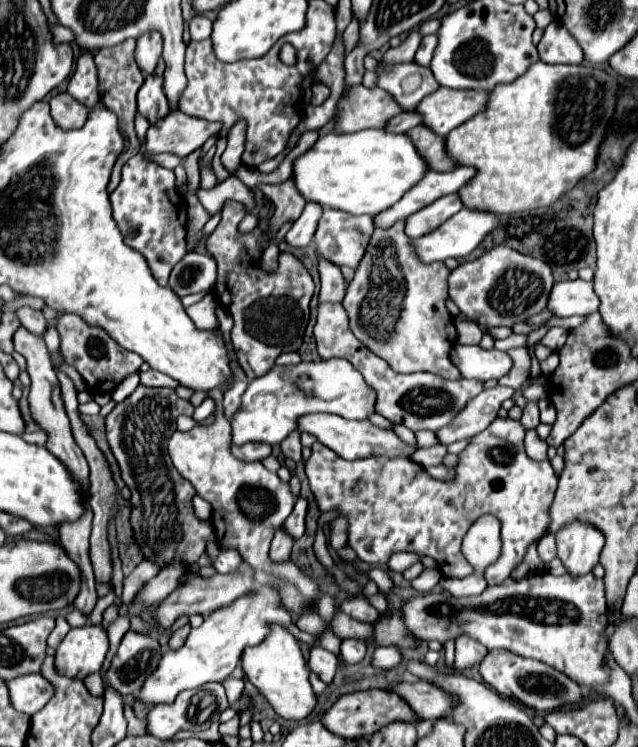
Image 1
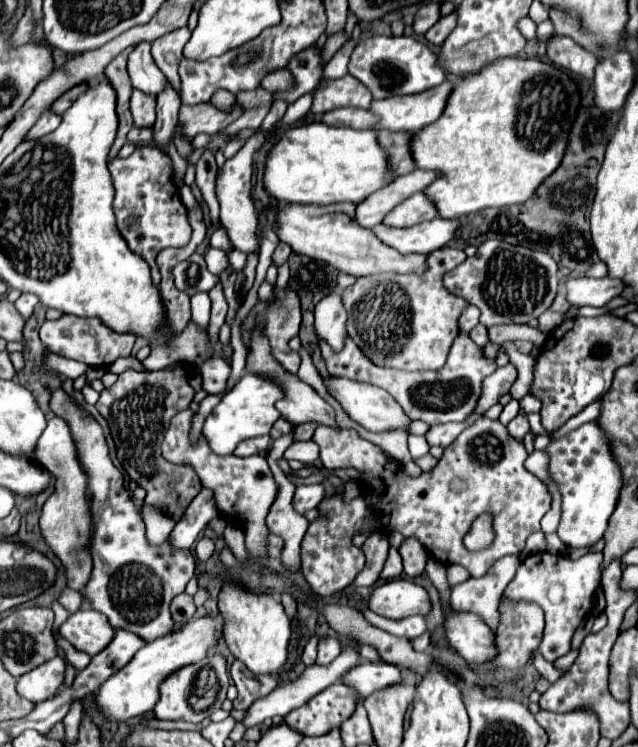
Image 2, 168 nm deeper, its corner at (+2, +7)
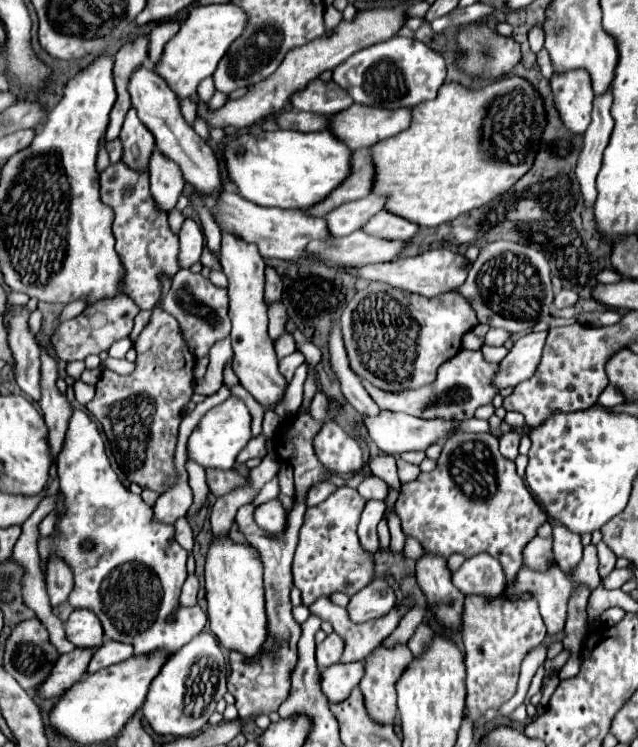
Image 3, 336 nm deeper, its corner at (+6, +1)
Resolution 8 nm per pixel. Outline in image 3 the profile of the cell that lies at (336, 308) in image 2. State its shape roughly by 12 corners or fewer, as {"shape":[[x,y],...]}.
{"shape":[[332,324],[330,358],[344,398],[362,414],[378,416],[360,378],[350,370],[338,324]]}

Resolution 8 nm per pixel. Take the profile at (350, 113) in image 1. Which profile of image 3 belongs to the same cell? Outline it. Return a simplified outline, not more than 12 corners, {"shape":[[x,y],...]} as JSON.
{"shape":[[310,80],[290,98],[292,108],[336,114],[352,104],[334,82]]}

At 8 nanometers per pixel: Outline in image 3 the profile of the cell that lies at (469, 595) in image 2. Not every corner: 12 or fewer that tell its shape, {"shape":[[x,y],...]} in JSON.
{"shape":[[476,554],[452,574],[466,596],[498,596],[506,588],[502,566]]}

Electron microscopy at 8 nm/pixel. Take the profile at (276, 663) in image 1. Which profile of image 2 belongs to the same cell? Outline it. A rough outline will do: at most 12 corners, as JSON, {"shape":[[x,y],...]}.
{"shape":[[224,584],[230,652],[254,674],[282,672],[292,620],[262,594]]}

